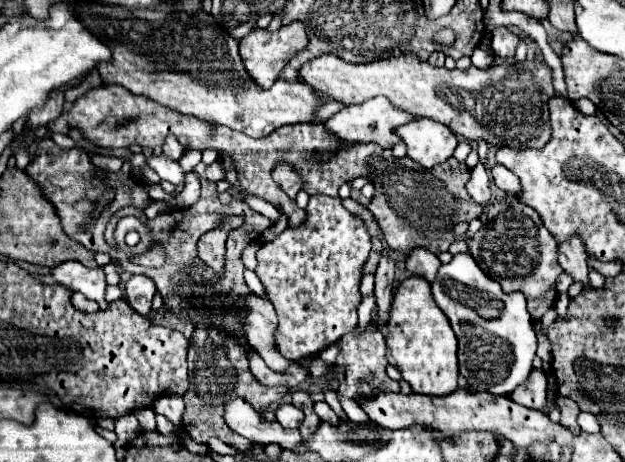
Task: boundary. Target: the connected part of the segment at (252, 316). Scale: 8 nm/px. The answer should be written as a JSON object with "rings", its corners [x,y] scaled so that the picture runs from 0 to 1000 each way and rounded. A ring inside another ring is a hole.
{"rings":[[[400,639],[390,647],[394,656],[394,729],[397,742],[413,760],[413,768],[422,777],[422,786],[442,803],[442,807],[458,807],[458,799],[467,790],[464,777],[448,773],[448,760],[442,755],[442,716],[445,716],[445,686],[438,677],[438,665],[429,647]]]}

